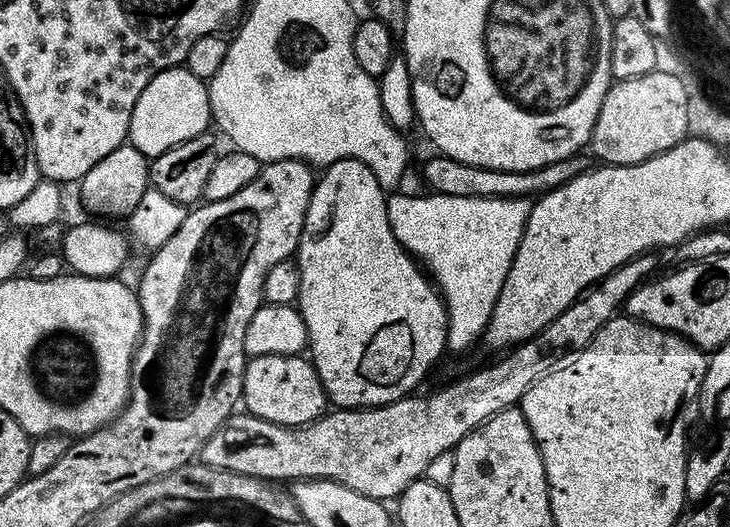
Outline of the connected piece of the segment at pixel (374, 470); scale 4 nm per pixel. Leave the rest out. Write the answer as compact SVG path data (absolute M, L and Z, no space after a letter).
M645 254L643 256L635 256L633 260L628 260L622 266L618 266L610 274L603 276L595 286L588 289L584 295L579 296L576 301L569 306L566 310L562 310L562 314L558 314L558 318L554 318L547 324L547 326L538 333L537 336L531 336L528 340L524 340L521 344L515 345L511 350L505 351L504 356L501 360L496 360L493 364L488 364L485 368L480 368L477 372L472 372L469 376L464 376L461 380L456 380L453 384L448 384L445 388L440 388L437 392L432 392L429 396L416 396L420 394L409 394L403 396L400 400L395 400L392 404L380 404L376 408L336 408L335 410L325 411L323 416L319 416L318 419L312 420L309 424L302 424L299 428L289 428L287 424L275 424L269 420L263 420L257 416L251 414L233 414L225 421L220 428L214 430L211 437L204 441L202 449L202 460L203 463L214 466L215 468L221 468L222 470L230 470L231 472L237 472L238 474L250 474L251 476L257 476L263 480L275 480L277 482L295 482L298 480L336 480L340 484L350 486L350 490L358 490L358 494L366 494L370 498L381 502L389 502L388 500L395 501L403 494L411 483L418 479L421 479L424 475L424 471L434 459L439 456L451 453L458 442L462 442L462 438L466 438L466 434L470 434L473 430L479 426L479 424L485 424L494 414L498 414L502 410L507 408L517 407L520 403L520 399L526 394L526 390L530 390L530 386L534 386L534 382L538 382L538 378L542 378L546 374L550 374L554 369L559 368L562 364L567 364L568 361L575 358L577 354L583 352L588 347L589 342L602 330L602 326L606 326L608 321L613 319L623 309L624 304L628 300L628 296L633 292L634 289L639 288L641 284L645 283L653 275L652 272L656 268L655 255Z

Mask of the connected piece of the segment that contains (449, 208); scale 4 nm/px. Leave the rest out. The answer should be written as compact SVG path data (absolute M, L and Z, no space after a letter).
M392 194L387 197L388 202L388 221L390 222L390 230L394 230L394 238L404 247L406 251L413 258L415 258L423 267L426 269L427 275L431 277L434 281L443 301L444 301L444 308L448 311L448 342L447 347L449 349L452 348L456 352L464 352L467 350L468 347L471 346L475 340L479 341L481 337L484 335L484 330L488 326L488 320L492 317L492 311L494 310L494 306L496 305L496 299L498 298L498 294L502 290L502 286L506 282L506 274L510 270L510 266L512 265L512 260L516 256L516 251L518 250L518 246L520 245L520 239L522 238L522 234L524 233L524 227L526 226L526 222L530 218L530 214L532 213L532 206L533 201L531 199L522 197L522 196L515 196L514 198L498 198L497 196L491 196L490 198L478 198L477 196L442 196L439 194L427 194L428 196L396 196L400 194Z

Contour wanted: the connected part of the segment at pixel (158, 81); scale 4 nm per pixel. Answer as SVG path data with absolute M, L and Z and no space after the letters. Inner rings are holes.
M187 67L168 68L158 73L146 86L146 90L142 90L130 118L130 143L142 155L155 158L166 150L209 131L211 120L207 83L199 80Z

